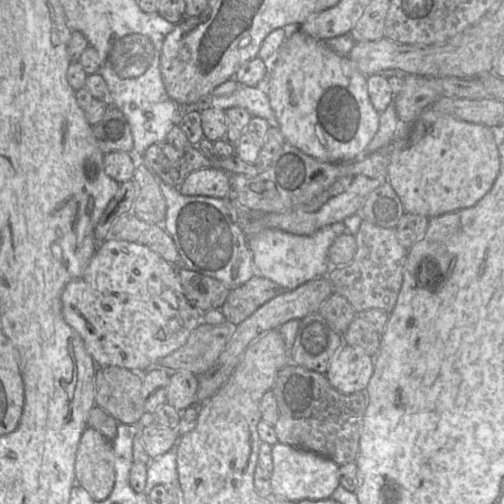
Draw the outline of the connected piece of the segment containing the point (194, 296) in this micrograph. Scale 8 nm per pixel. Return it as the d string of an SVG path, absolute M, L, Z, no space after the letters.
M177 268L177 273L188 302L201 313L220 309L230 289L214 278L187 268Z

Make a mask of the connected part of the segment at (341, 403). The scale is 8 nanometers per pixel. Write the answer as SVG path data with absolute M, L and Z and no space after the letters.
M289 363L279 372L271 390L278 405L278 420L273 427L279 443L315 452L332 460L339 467L357 460L367 408L366 390L343 394L330 384L325 374L308 370L294 363Z

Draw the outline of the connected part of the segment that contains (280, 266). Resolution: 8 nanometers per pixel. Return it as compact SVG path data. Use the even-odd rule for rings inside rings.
M343 222L327 225L311 235L295 235L279 229L263 229L247 238L256 274L277 283L283 290L294 290L310 280L327 277L332 268L328 260L329 248L334 240L346 231Z

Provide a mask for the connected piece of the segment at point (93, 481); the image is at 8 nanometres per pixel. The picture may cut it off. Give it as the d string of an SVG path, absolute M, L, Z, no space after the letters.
M89 426L83 431L76 452L76 485L95 501L111 494L115 483L115 454L110 440Z

